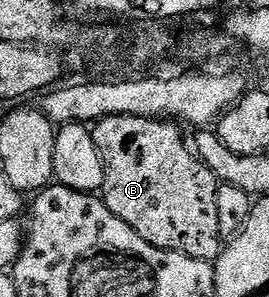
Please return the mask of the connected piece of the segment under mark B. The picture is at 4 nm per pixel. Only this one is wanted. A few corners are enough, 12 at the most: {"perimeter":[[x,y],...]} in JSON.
{"perimeter":[[175,121],[93,125],[100,198],[144,242],[224,247],[217,176]]}

